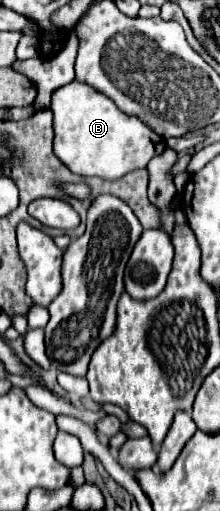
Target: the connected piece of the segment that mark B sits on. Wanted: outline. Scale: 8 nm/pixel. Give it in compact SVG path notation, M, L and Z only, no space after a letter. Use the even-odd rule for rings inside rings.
M73 80L67 86L61 86L53 92L53 104L51 110L55 110L55 120L53 120L53 130L55 130L55 140L53 140L53 150L55 156L75 174L79 176L99 176L105 180L115 180L125 176L131 170L145 168L147 162L159 154L165 148L165 140L157 136L151 128L147 128L137 116L129 116L121 112L107 96L97 92L95 88Z

